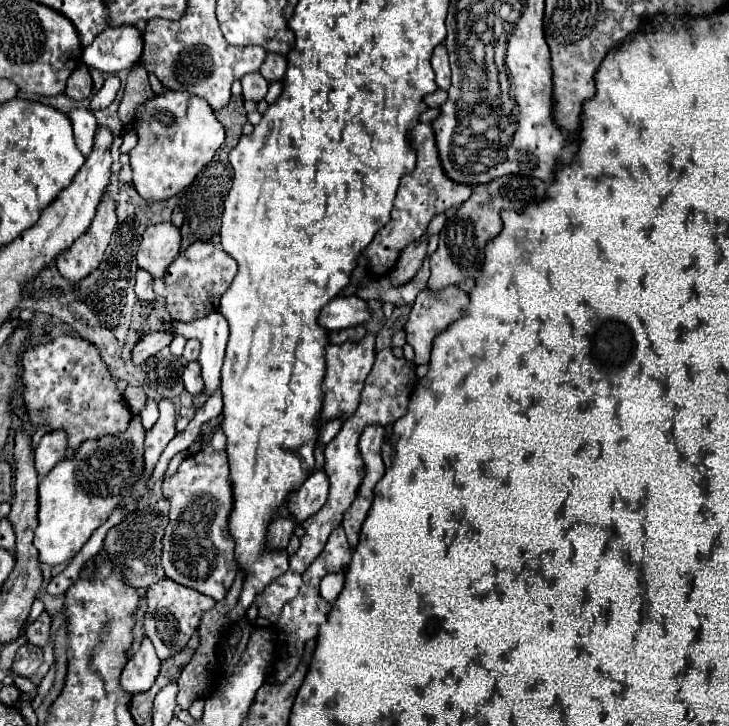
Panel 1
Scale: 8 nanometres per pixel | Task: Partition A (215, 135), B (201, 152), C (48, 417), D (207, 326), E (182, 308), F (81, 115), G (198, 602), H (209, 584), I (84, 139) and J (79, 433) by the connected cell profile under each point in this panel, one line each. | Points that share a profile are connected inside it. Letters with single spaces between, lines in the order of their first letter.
A B
C J
D
E
F I
G
H

